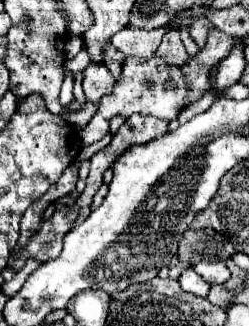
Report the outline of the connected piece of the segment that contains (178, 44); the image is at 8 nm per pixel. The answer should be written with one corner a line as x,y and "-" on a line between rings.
177,27
167,29
167,33
163,35
163,41
157,49
157,57
161,57
163,61
169,61
169,65
185,65
189,61
189,55
185,51
185,45
179,37

